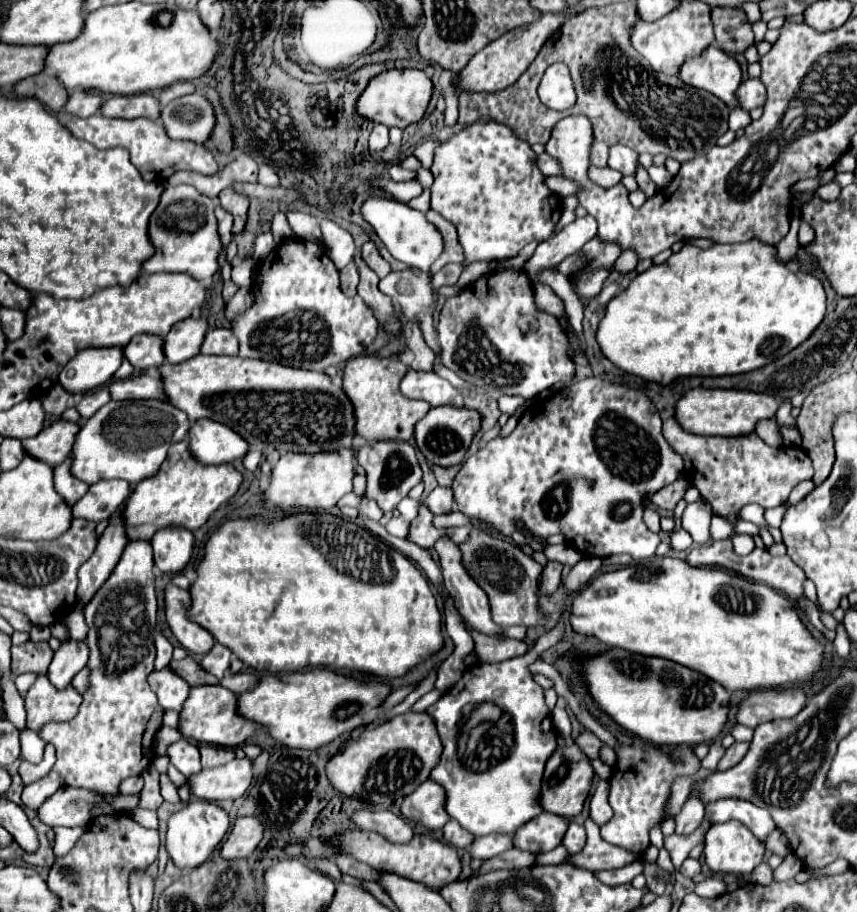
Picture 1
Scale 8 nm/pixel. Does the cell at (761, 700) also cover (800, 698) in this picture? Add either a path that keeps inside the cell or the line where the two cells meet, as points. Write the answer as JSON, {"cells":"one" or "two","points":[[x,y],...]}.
{"cells":"one","points":[[780,701]]}

